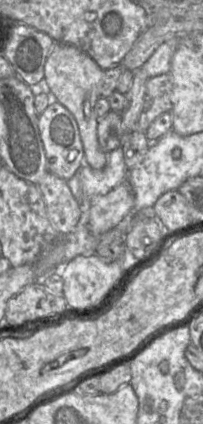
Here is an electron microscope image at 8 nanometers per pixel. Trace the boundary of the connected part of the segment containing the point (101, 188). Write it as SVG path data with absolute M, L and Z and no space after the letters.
M121 146L118 147L117 149L112 150L109 154L107 154L106 166L101 170L93 169L89 165L85 164L85 155L84 155L84 163L80 167L80 185L84 197L87 199L91 199L94 196L103 196L109 193L112 189L114 189L116 186L121 184L126 179L127 174L128 174L128 169L125 165L124 153Z

